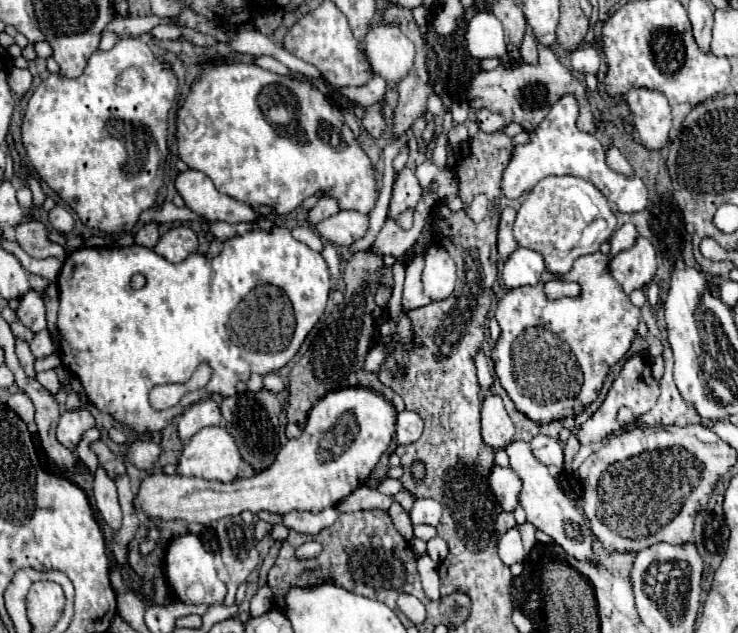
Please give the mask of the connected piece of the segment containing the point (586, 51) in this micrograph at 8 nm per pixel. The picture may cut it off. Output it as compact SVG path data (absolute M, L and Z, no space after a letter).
M586 45L586 47L572 51L572 69L580 73L580 77L584 77L586 73L598 75L600 61L602 61L600 51L594 45Z

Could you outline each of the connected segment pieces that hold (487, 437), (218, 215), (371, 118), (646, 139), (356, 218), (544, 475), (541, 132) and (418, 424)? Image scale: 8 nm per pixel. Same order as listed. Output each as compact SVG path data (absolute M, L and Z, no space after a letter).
M488 395L482 401L482 439L494 451L504 449L514 437L514 423L508 417L498 395Z
M184 171L178 173L174 179L176 191L184 197L188 209L196 215L202 215L208 221L224 221L224 223L242 223L242 221L256 221L256 211L234 197L222 195L216 191L210 177L200 171Z
M376 103L372 105L370 109L366 109L366 115L364 115L364 129L370 131L374 137L380 137L382 131L384 131L384 117L382 117L382 107L384 103Z
M632 89L626 101L638 141L650 151L660 151L668 143L672 129L672 113L666 97L650 89Z
M338 211L326 221L320 221L318 225L314 225L314 231L334 245L348 247L356 239L366 235L368 217L358 211Z
M512 441L506 447L506 455L510 457L510 467L522 479L520 505L524 507L528 521L536 529L540 529L546 535L550 535L572 557L576 557L576 559L588 559L588 561L598 561L596 555L594 555L594 551L592 551L592 531L590 531L586 519L582 517L582 513L576 509L576 501L565 494L556 478L548 473L548 467L544 463L540 463L532 455L530 445L526 441Z
M566 95L550 109L550 113L538 125L532 141L528 145L514 147L512 159L504 171L504 195L508 199L518 199L548 175L574 175L590 181L598 191L602 191L602 195L612 205L616 205L620 213L642 211L648 201L648 189L642 183L642 179L638 177L626 179L614 173L606 165L606 155L600 141L590 133L578 131L576 117L578 117L578 101L572 95Z
M414 411L400 413L398 421L396 421L398 443L408 445L408 443L418 441L420 435L422 435L422 427L424 427L424 421L422 421L422 417L418 417L418 413L414 413Z

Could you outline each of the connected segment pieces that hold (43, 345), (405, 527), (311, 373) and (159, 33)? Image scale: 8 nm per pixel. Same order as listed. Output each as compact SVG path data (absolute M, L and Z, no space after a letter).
M44 329L44 331L40 331L40 333L34 335L34 339L30 341L30 351L32 351L32 355L34 355L36 359L48 357L48 355L54 353L54 343L52 343L52 339L50 339L48 329Z
M396 501L390 505L388 513L390 513L390 517L392 517L394 527L398 529L398 533L402 533L402 537L404 537L406 541L410 541L410 539L414 537L414 533L412 533L412 521L410 521L410 515L408 515L408 513L402 509L402 505L400 505L400 503L396 503Z
M372 247L366 251L356 253L344 267L344 303L340 303L330 315L324 315L318 325L310 331L310 335L304 341L304 353L300 355L300 361L290 371L290 407L288 407L288 421L304 425L308 419L308 411L312 405L322 399L330 391L340 391L348 387L366 387L372 391L378 391L386 395L386 399L396 407L396 411L404 411L404 401L400 395L396 395L390 387L384 387L378 379L378 373L370 373L364 369L364 359L374 343L376 335L376 319L374 309L378 307L374 301L374 295L380 287L384 269L384 257L374 251Z
M156 25L148 35L160 41L176 41L180 37L180 31L172 25Z

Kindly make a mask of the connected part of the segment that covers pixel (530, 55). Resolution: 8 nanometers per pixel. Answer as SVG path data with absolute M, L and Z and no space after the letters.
M526 35L522 41L522 47L520 47L520 53L526 63L536 65L538 63L538 41L534 41L532 35Z

